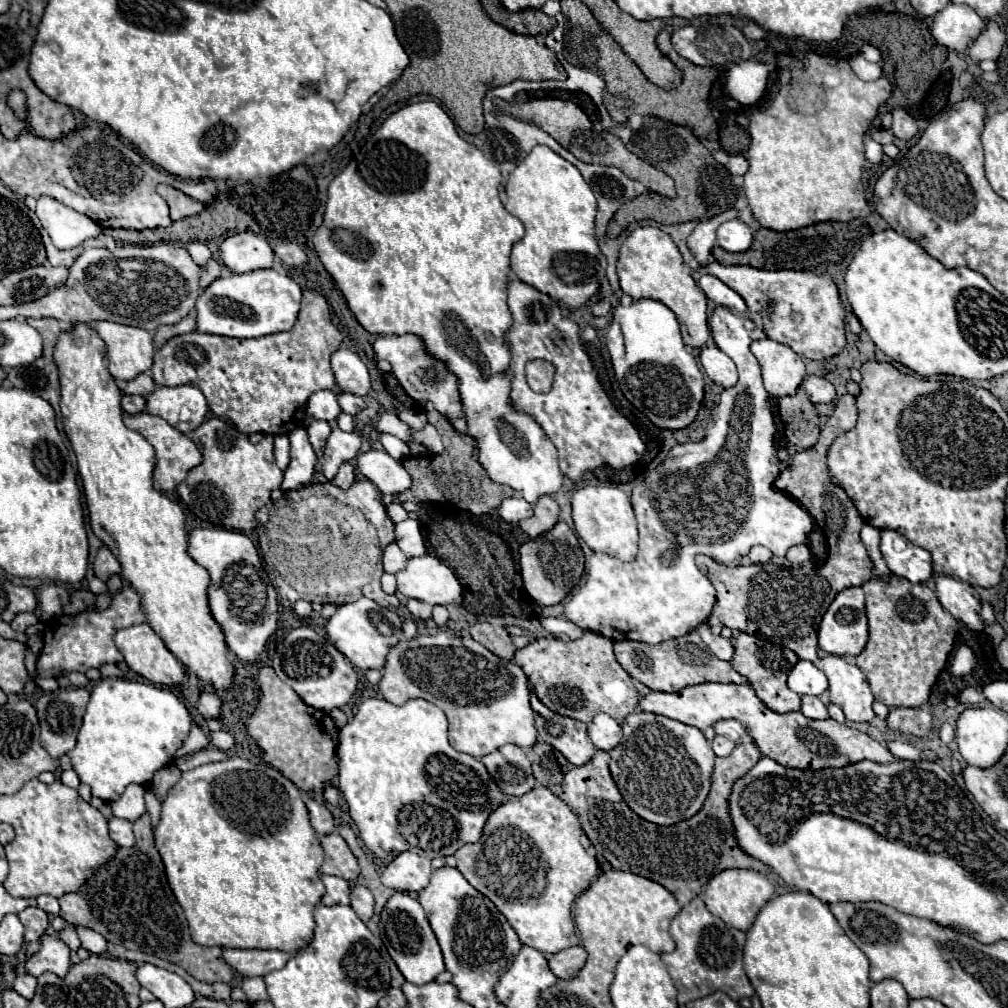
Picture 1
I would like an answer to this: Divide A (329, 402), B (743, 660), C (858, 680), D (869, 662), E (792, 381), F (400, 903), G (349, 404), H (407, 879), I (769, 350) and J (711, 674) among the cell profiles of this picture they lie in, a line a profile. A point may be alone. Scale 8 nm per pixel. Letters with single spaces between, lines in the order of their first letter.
A
B
C
D
E I
F
G
H
J

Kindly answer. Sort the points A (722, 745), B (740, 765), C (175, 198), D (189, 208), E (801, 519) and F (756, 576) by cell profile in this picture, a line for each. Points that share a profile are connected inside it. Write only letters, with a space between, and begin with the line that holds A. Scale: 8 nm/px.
A
B
C D
E
F

